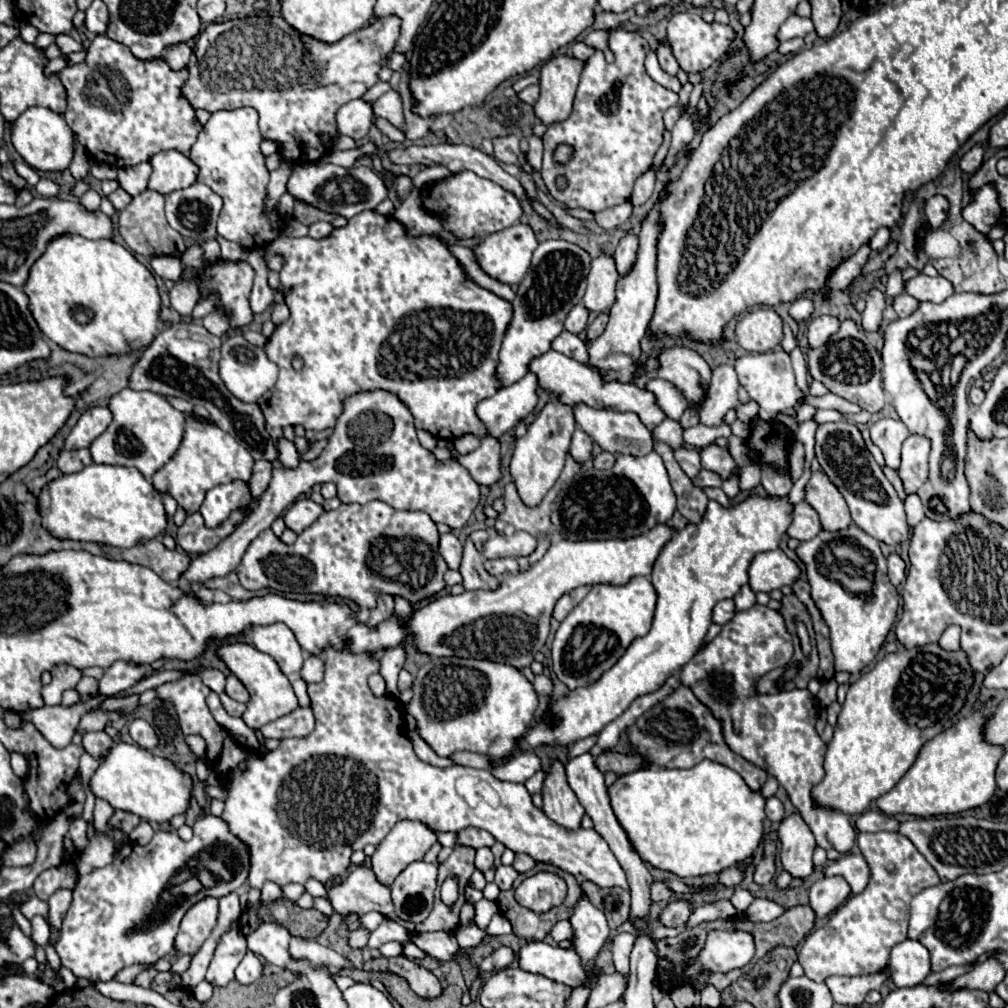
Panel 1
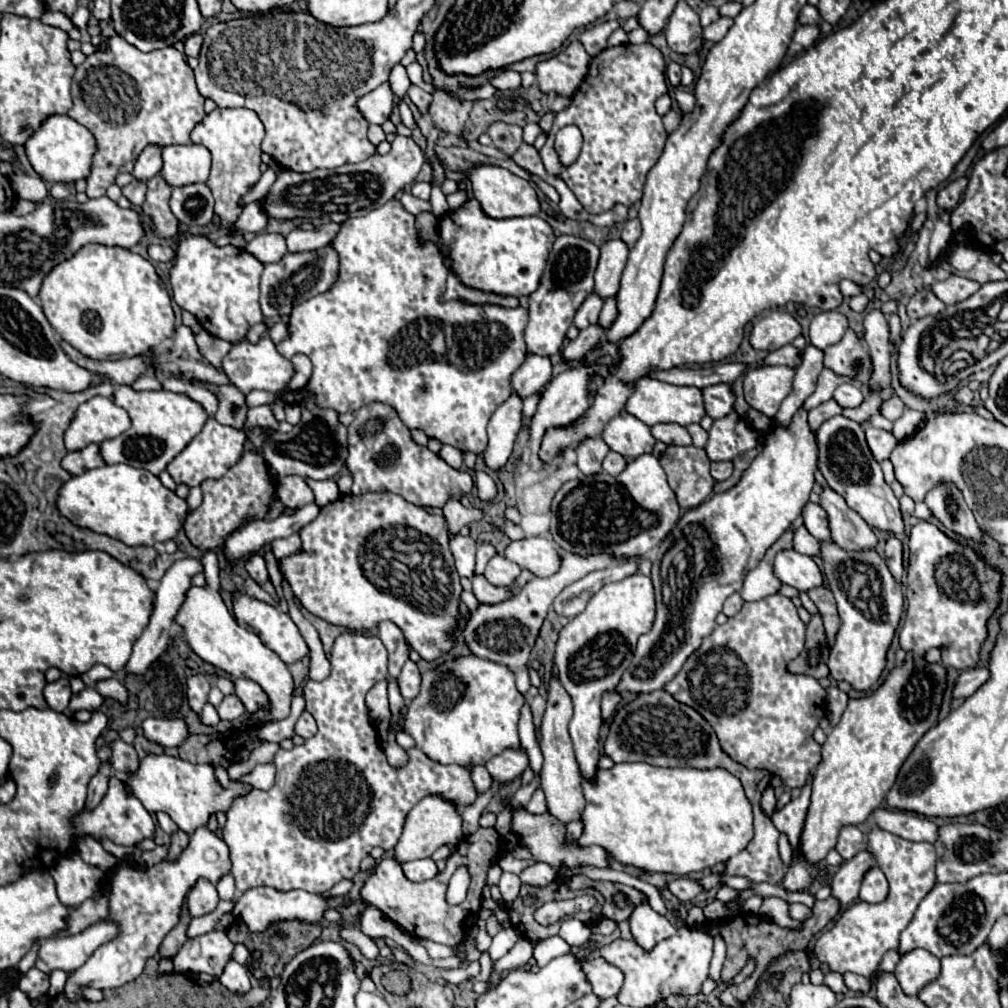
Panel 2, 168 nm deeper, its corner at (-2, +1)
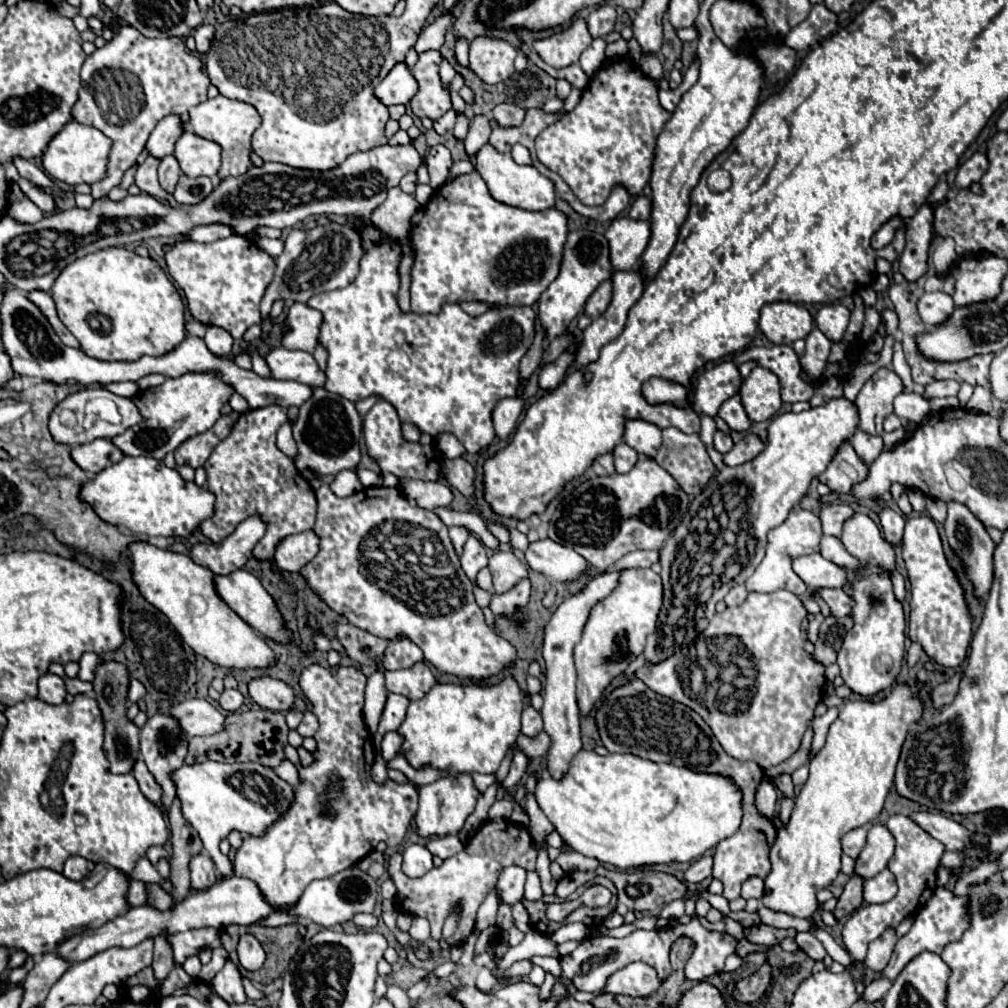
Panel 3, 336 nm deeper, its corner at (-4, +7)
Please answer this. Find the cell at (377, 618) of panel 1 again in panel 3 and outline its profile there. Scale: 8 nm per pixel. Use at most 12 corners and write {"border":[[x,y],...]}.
{"border":[[406,637],[392,639],[384,669],[406,669],[422,661],[422,651]]}

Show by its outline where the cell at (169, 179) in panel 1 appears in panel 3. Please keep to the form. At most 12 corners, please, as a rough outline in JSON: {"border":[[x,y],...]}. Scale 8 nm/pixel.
{"border":[[184,133],[174,149],[188,177],[216,179],[220,145]]}

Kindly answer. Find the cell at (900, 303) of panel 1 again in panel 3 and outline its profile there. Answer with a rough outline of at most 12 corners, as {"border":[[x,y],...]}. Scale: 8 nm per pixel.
{"border":[[924,293],[918,313],[928,329],[942,325],[954,311],[948,293]]}

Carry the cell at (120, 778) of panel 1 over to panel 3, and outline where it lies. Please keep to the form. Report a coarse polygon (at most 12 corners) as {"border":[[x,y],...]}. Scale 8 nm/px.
{"border":[[260,763],[174,771],[182,813],[222,877],[230,831],[264,835],[294,787]]}

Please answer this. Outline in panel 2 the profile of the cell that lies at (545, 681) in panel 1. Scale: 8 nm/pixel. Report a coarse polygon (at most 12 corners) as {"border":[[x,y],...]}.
{"border":[[542,695],[530,699],[534,725],[538,727],[546,709],[546,699]]}

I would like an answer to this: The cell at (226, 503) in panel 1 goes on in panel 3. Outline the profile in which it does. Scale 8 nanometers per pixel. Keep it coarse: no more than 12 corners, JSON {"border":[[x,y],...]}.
{"border":[[280,405],[248,409],[204,463],[214,543],[264,517],[258,561],[314,527],[316,497],[276,447]]}

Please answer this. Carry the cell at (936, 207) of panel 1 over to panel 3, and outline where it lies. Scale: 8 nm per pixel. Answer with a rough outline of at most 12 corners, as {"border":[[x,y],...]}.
{"border":[[974,153],[958,167],[956,187],[966,189],[988,169],[984,153]]}

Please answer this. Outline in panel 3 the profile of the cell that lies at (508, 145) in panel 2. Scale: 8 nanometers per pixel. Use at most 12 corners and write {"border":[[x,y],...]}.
{"border":[[500,103],[492,117],[500,127],[520,125],[524,109],[518,105]]}

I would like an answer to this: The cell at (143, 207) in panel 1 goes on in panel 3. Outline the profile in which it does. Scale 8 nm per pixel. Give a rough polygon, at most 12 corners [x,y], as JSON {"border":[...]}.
{"border":[[174,155],[162,159],[158,167],[160,185],[174,193],[180,167]]}

